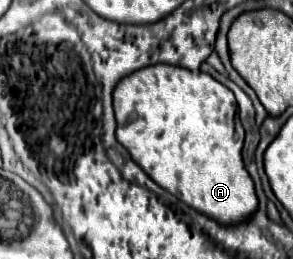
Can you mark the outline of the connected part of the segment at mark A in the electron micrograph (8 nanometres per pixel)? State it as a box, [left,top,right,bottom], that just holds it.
[114,64,258,226]

